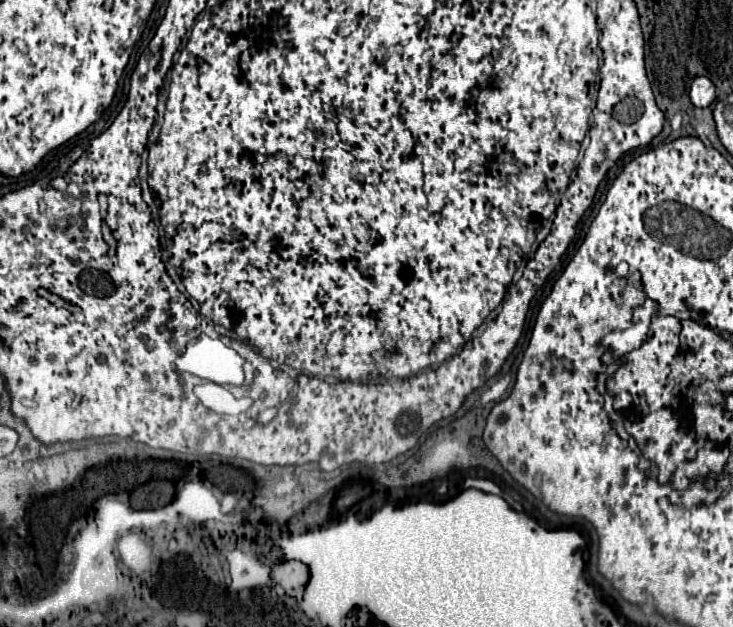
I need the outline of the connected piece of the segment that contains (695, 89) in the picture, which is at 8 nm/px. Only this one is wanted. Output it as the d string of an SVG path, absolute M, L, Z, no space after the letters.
M699 76L693 80L691 84L691 102L697 106L697 108L709 108L715 100L717 100L717 94L715 94L715 86L709 78L705 76Z

